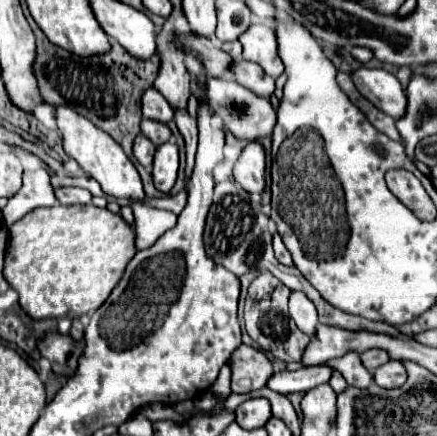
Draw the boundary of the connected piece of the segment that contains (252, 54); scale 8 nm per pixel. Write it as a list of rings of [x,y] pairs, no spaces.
[[[272,23],[250,25],[250,29],[240,37],[240,43],[244,47],[242,57],[246,61],[258,63],[274,79],[282,75],[284,65],[282,65],[280,55],[278,55],[276,29]]]

